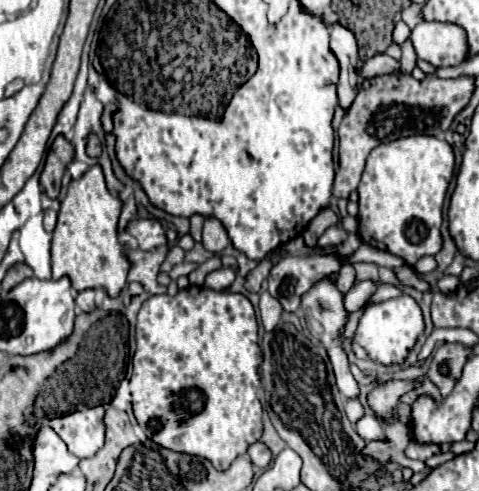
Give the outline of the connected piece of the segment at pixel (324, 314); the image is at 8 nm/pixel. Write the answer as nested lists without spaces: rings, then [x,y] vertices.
[[[324,279],[320,283],[316,283],[316,287],[312,287],[312,291],[308,291],[308,295],[304,295],[302,299],[302,309],[304,309],[304,317],[306,317],[306,325],[310,329],[310,333],[314,337],[318,337],[322,341],[322,345],[328,349],[328,355],[330,355],[330,361],[332,361],[332,367],[334,367],[334,375],[336,375],[336,385],[340,389],[342,395],[346,395],[348,399],[358,399],[360,395],[360,387],[356,383],[356,379],[352,377],[350,369],[348,369],[348,359],[342,351],[342,341],[338,339],[344,323],[346,323],[346,311],[344,311],[344,305],[342,305],[342,293],[336,289],[334,283],[330,283],[330,279]]]

